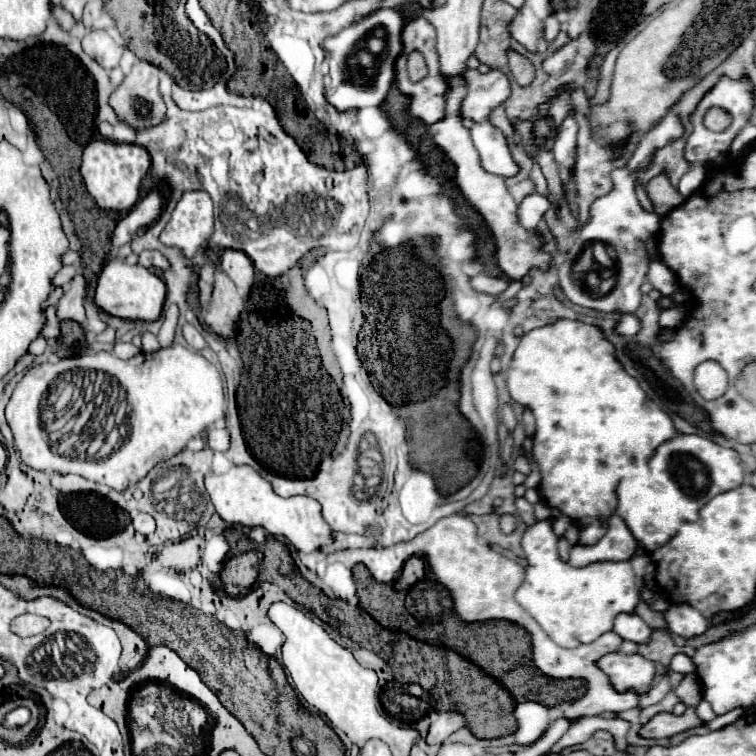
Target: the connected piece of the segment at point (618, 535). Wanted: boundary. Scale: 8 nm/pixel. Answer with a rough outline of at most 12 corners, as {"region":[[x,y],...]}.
{"region":[[613,514],[595,546],[571,548],[571,566],[625,562],[637,540]]}

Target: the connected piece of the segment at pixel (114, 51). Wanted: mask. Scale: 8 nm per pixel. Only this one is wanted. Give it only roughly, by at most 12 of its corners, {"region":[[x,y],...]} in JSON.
{"region":[[89,30],[83,50],[113,70],[125,42],[109,30]]}

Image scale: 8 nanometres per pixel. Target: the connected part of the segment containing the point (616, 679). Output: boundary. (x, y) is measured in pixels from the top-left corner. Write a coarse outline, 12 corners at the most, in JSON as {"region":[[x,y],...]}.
{"region":[[613,652],[599,660],[619,692],[649,690],[655,664],[641,654]]}

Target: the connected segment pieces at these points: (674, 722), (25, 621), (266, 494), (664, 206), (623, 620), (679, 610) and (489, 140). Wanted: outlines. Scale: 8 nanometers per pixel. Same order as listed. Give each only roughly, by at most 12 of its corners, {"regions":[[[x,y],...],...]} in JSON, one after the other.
{"regions":[[[695,706],[685,714],[657,714],[643,728],[645,738],[671,738],[703,722]],[[23,614],[11,630],[19,636],[41,634],[47,618]],[[253,466],[209,472],[229,524],[263,526],[299,552],[331,542],[321,504],[281,498]],[[663,174],[647,182],[655,212],[667,214],[685,202]],[[619,614],[613,630],[635,644],[651,642],[651,628],[637,614]],[[671,604],[665,620],[683,638],[705,634],[709,622],[687,604]],[[489,120],[471,138],[487,172],[513,178],[521,170],[505,136]]]}

